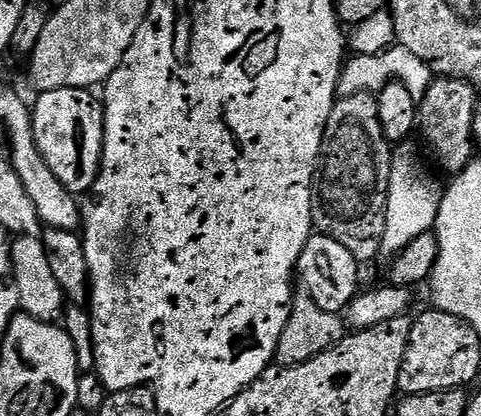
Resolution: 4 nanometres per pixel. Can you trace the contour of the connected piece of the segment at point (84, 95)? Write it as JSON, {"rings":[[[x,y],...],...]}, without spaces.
{"rings":[[[60,88],[60,89],[50,89],[46,91],[41,91],[37,96],[36,102],[33,101],[31,114],[33,122],[33,134],[35,138],[35,144],[43,157],[43,160],[48,164],[48,168],[52,170],[55,178],[60,181],[60,184],[64,186],[67,192],[75,196],[82,196],[92,189],[94,180],[100,174],[100,164],[101,164],[101,152],[104,150],[104,128],[105,128],[105,114],[103,101],[96,95],[91,89],[74,89],[74,88]]]}

